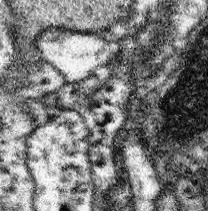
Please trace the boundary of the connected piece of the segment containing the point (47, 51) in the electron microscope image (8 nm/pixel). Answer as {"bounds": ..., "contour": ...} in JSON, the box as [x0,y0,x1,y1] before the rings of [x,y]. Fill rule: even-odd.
{"bounds":[36,29,114,83],"contour":[[[50,29],[42,33],[36,39],[38,50],[42,58],[51,63],[62,73],[66,83],[76,83],[83,81],[87,77],[92,77],[94,71],[101,65],[107,65],[108,61],[114,58],[109,42],[100,39],[96,33],[76,33],[76,31],[62,31],[62,29]]]}

